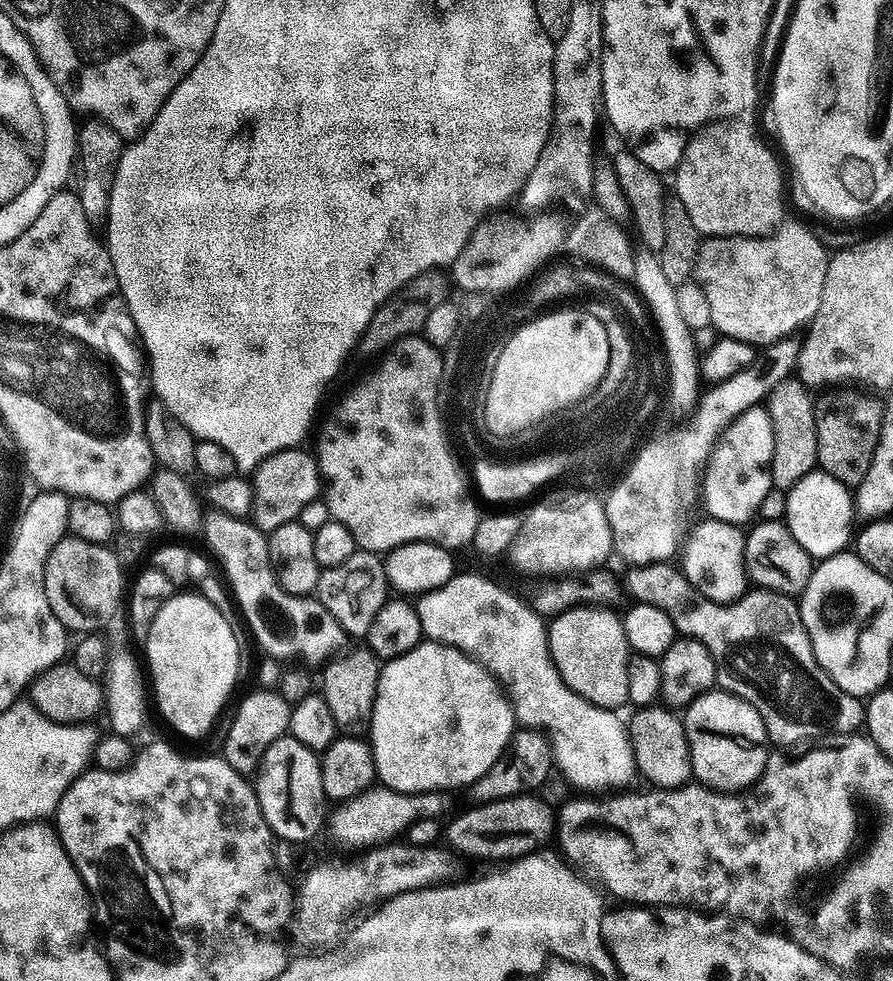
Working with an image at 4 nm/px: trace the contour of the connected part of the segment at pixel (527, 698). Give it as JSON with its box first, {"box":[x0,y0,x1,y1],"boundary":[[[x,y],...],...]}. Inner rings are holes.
{"box":[415,572,638,793],"boundary":[[[463,572],[452,576],[446,586],[415,597],[425,637],[462,650],[495,676],[512,701],[517,725],[547,732],[555,767],[574,787],[581,788],[581,793],[627,789],[638,773],[625,721],[620,721],[613,709],[586,702],[562,682],[548,649],[545,617],[536,613],[524,596],[515,596],[488,576]]]}

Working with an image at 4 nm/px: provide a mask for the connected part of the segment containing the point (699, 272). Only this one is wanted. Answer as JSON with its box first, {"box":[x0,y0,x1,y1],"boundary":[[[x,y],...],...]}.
{"box":[694,223,830,346],"boundary":[[[788,223],[766,236],[718,236],[701,243],[694,280],[710,302],[711,327],[721,337],[769,346],[795,337],[818,314],[830,252],[806,225]]]}

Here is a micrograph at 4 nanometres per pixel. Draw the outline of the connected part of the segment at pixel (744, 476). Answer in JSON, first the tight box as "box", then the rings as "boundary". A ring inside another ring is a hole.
{"box":[704,407,774,525],"boundary":[[[767,407],[746,410],[720,437],[704,476],[704,508],[709,517],[727,524],[747,525],[757,519],[762,498],[773,491],[774,426]]]}

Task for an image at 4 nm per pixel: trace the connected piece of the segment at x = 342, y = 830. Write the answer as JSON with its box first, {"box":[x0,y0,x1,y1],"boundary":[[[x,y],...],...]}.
{"box":[326,786,453,850],"boundary":[[[373,786],[354,798],[337,803],[326,820],[326,832],[344,848],[367,850],[397,839],[415,820],[440,820],[453,811],[452,800],[443,792],[395,792],[392,788]]]}

